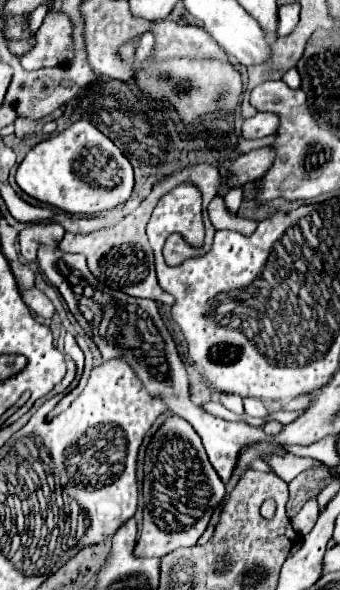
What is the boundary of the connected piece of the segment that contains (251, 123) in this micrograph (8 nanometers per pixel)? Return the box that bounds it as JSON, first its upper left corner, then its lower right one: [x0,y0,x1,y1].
[242,112,280,138]

